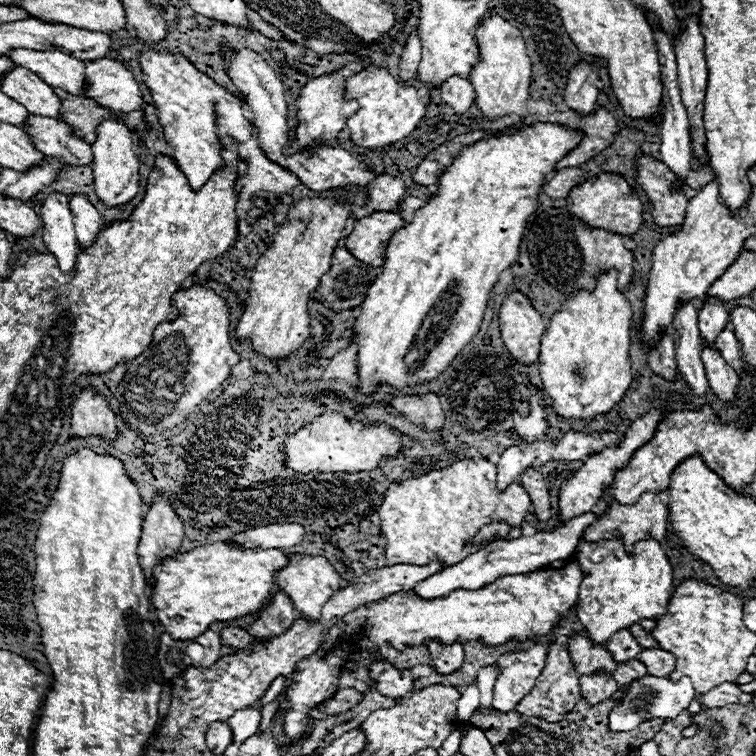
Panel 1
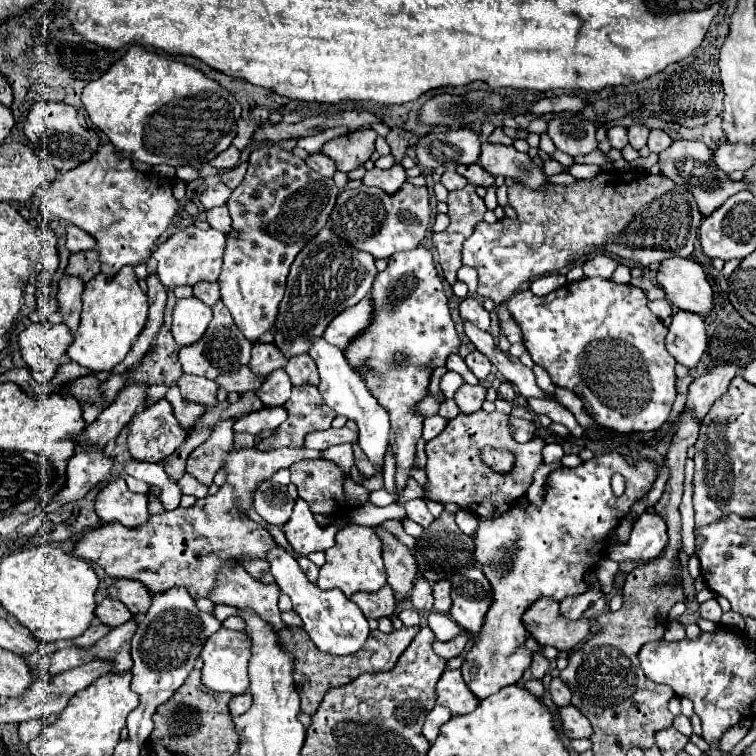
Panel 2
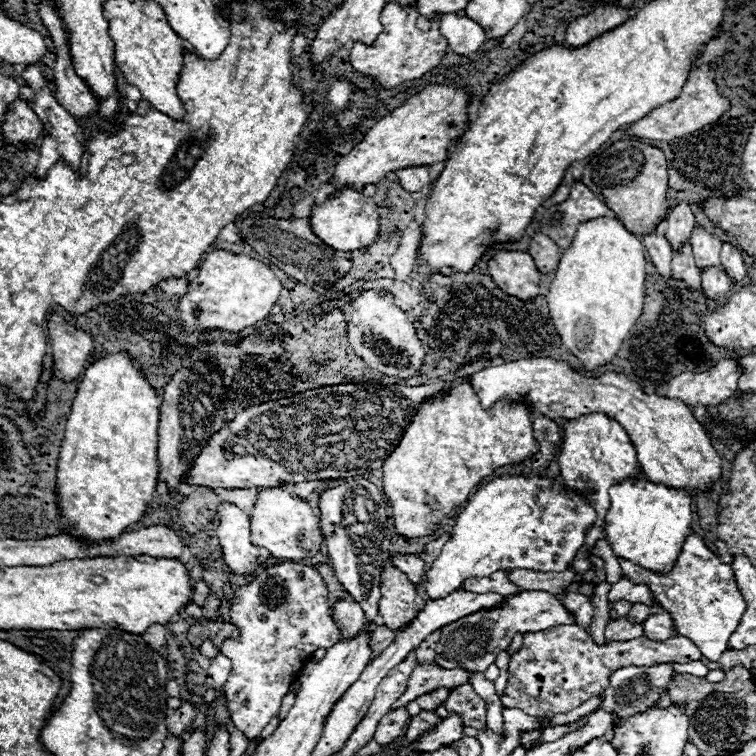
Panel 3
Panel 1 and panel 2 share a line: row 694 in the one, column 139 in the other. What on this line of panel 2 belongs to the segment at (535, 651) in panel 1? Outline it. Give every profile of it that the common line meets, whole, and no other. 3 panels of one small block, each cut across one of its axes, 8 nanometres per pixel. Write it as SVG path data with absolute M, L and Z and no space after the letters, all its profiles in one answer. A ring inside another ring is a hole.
M122 476L110 480L96 496L96 514L104 522L118 520L128 528L136 528L148 520L148 496L128 490Z

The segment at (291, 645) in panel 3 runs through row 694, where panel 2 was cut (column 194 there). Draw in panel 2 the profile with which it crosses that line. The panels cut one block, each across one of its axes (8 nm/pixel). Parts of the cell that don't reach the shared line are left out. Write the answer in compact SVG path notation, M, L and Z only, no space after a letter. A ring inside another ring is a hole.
M188 226L186 230L176 232L164 244L160 244L152 254L152 258L156 262L156 274L158 274L160 282L170 290L176 288L176 286L184 286L184 284L194 286L202 280L216 282L218 276L220 276L220 268L222 268L224 244L226 244L224 234L216 232L212 228L198 230L196 226Z

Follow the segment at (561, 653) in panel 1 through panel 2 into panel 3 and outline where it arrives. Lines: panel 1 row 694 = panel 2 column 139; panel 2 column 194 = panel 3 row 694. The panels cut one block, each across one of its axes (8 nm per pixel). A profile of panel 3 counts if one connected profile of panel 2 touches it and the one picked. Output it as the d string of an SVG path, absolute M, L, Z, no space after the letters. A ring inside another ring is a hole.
M554 626L542 632L524 634L524 642L518 654L510 658L508 684L500 700L502 706L520 708L522 712L528 712L528 716L552 716L558 712L574 710L588 698L598 696L610 684L610 674L618 668L692 660L706 658L698 652L692 640L682 636L674 636L664 642L640 636L628 642L606 642L598 646L582 626Z

